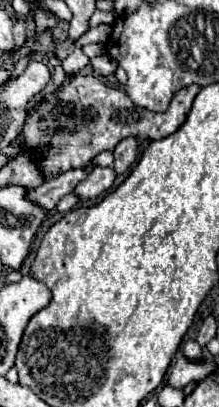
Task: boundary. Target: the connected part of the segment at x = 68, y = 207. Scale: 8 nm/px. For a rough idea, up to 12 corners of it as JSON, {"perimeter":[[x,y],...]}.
{"perimeter":[[67,194],[67,198],[59,200],[55,210],[65,214],[71,212],[79,198],[75,194]]}

